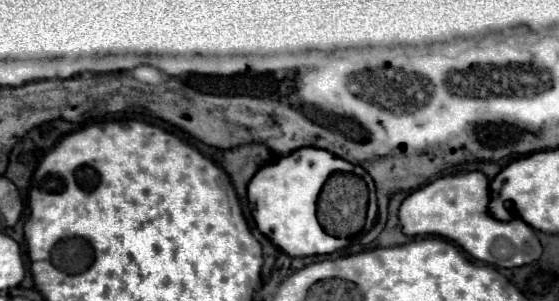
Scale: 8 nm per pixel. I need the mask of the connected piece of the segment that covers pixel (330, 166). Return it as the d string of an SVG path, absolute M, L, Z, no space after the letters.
M299 148L287 156L281 156L277 162L263 166L251 178L247 198L253 208L257 228L289 256L305 258L315 254L331 254L343 248L343 240L327 236L327 232L319 228L315 216L315 200L319 196L319 188L323 186L323 180L331 176L331 172L351 172L351 164L321 148Z

